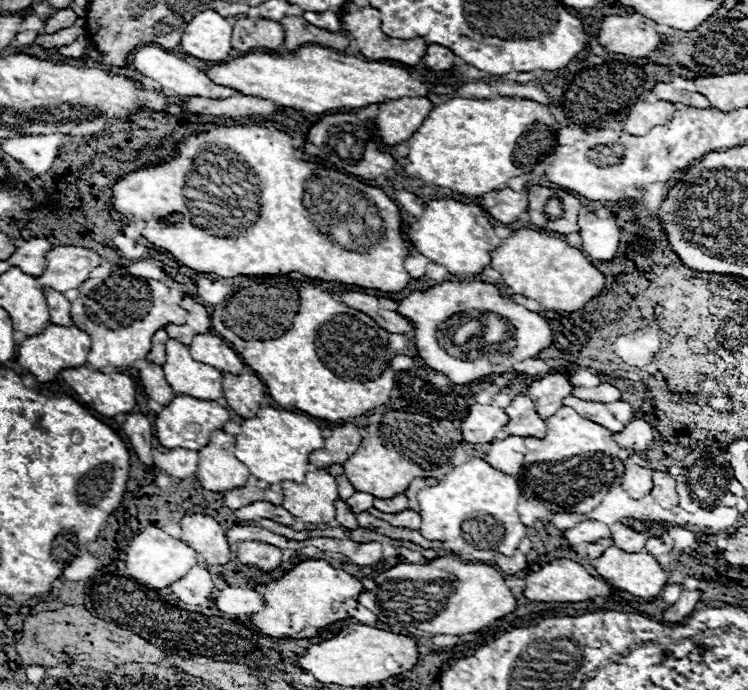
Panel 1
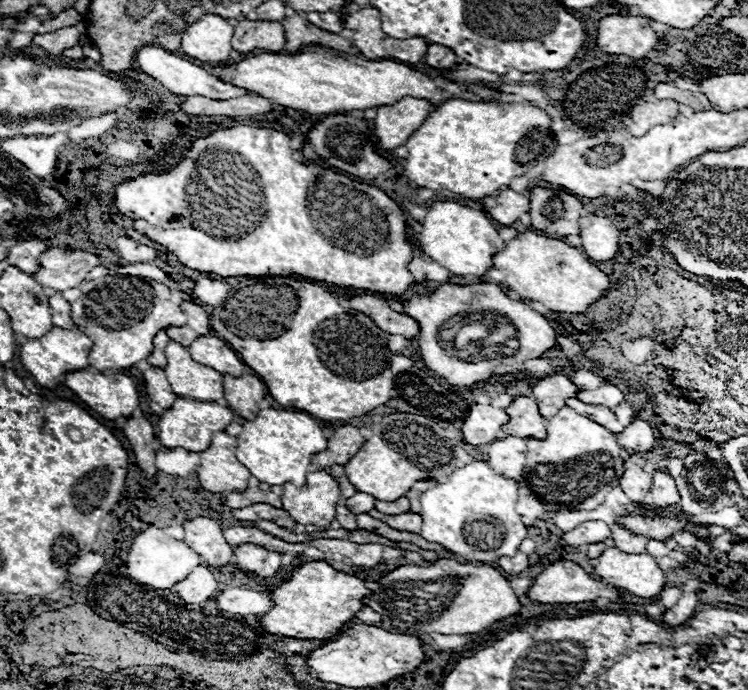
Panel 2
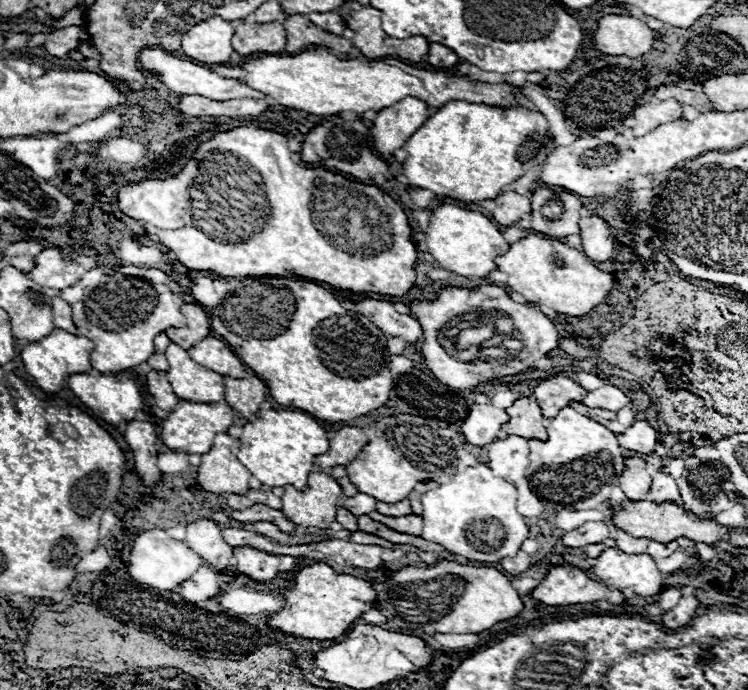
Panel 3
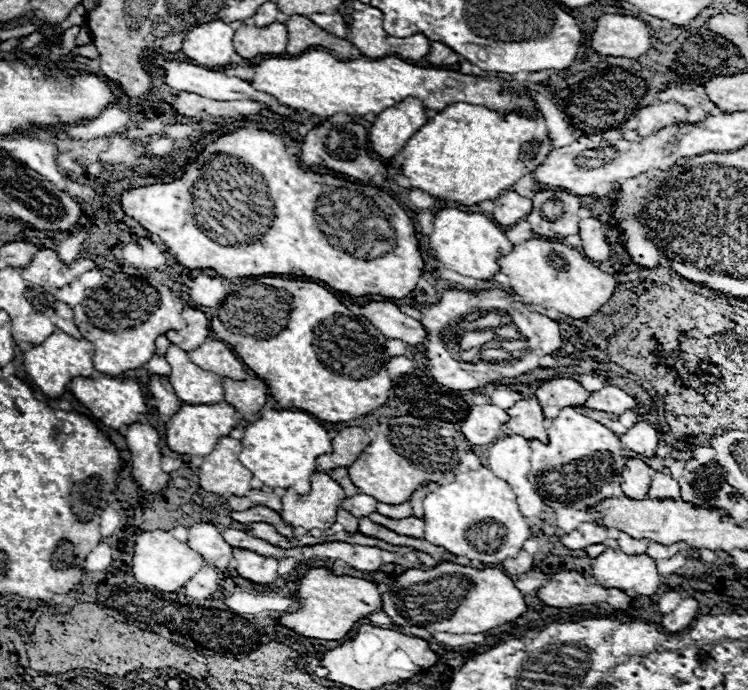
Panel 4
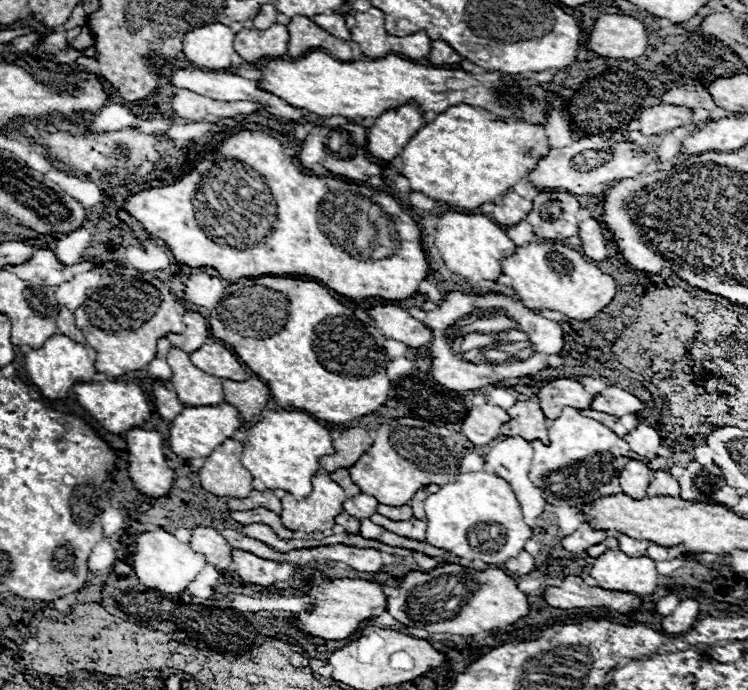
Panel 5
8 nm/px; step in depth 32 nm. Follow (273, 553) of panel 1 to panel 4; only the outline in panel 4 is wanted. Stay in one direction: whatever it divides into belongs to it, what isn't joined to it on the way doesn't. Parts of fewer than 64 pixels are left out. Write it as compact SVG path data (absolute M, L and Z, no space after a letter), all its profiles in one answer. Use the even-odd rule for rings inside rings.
M234 548L234 560L238 574L250 582L270 584L276 580L276 568L278 568L276 558L260 556L246 548Z

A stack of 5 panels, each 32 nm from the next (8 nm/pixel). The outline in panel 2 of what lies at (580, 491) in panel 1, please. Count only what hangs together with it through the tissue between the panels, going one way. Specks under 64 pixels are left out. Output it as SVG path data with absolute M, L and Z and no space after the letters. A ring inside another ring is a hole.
M564 406L558 410L556 416L548 420L548 436L546 440L526 438L526 466L524 466L524 480L530 488L530 492L552 512L568 510L568 512L580 512L580 510L594 510L598 504L604 502L604 496L608 494L612 484L618 484L622 472L624 472L624 448L618 446L614 434L606 430L604 426L596 424L590 418L580 416L572 408Z

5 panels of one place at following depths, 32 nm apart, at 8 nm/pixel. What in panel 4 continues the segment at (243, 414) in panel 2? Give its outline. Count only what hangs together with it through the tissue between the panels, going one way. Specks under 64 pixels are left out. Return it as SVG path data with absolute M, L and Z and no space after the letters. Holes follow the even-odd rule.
M224 378L224 394L226 402L236 408L236 412L242 414L244 420L256 422L260 416L256 416L266 398L268 398L268 386L260 378L246 378L246 380L230 380Z

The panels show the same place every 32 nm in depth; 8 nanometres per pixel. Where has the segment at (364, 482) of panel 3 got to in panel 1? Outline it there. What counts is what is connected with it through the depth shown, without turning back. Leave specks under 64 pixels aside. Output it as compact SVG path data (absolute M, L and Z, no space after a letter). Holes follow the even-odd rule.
M366 428L362 434L362 442L360 448L354 452L354 456L350 456L350 460L346 460L344 472L350 480L350 484L360 490L360 492L368 492L376 498L388 500L394 494L406 492L408 484L414 478L428 478L428 472L424 472L424 468L420 468L420 464L412 464L412 460L408 460L408 456L404 456L404 452L396 452L396 448L388 448L388 444L384 444L384 440L380 440L380 436L368 436Z

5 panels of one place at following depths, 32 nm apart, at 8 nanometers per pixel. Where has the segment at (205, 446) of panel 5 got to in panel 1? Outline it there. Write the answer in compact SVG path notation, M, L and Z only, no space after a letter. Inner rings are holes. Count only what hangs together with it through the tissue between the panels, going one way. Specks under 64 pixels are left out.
M176 394L172 398L170 404L166 404L154 420L154 428L156 428L156 438L162 446L166 448L186 448L186 450L200 450L208 444L208 436L212 430L222 428L226 422L230 420L230 414L212 400L198 400L192 396L184 396L184 394Z

